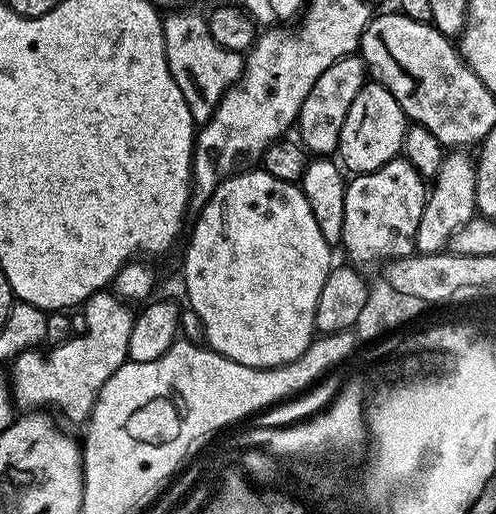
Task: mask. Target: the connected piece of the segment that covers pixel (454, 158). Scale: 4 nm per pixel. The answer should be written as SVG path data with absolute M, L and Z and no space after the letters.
M465 151L446 152L436 177L432 178L431 188L428 190L423 207L423 219L419 219L419 231L415 231L418 254L442 252L452 242L454 235L468 221L472 221L477 213L475 203L477 166L474 158L468 157L467 154Z

